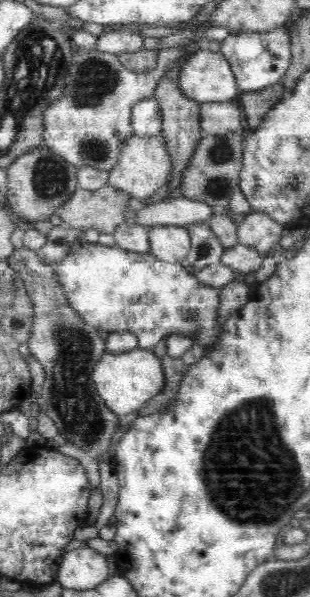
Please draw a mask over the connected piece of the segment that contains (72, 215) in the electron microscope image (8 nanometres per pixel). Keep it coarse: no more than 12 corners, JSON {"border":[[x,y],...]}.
{"border":[[78,189],[57,211],[71,228],[112,234],[130,195]]}

